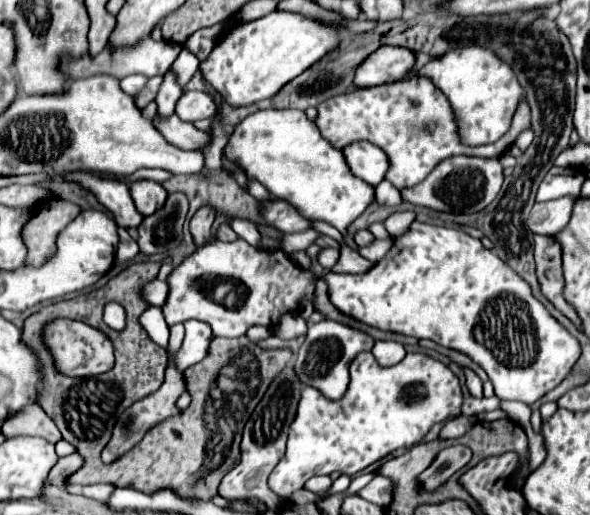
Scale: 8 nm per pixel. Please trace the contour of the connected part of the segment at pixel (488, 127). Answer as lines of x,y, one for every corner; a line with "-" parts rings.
482,47
448,51
416,73
432,77
434,85
444,91
458,123
460,141
468,147
496,143
500,137
504,137
512,125
518,99
524,95
514,71
496,55
490,55
490,51
482,51

